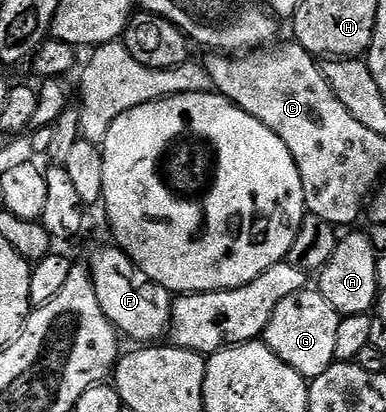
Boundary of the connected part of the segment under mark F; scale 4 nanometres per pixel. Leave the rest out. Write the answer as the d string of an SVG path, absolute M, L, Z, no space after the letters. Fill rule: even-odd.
M116 245L101 247L94 253L91 274L97 285L103 313L107 313L113 326L126 340L138 339L136 342L141 345L160 340L157 338L163 335L163 328L173 314L174 296L168 289L158 283L150 283L143 269L139 269L130 255Z

